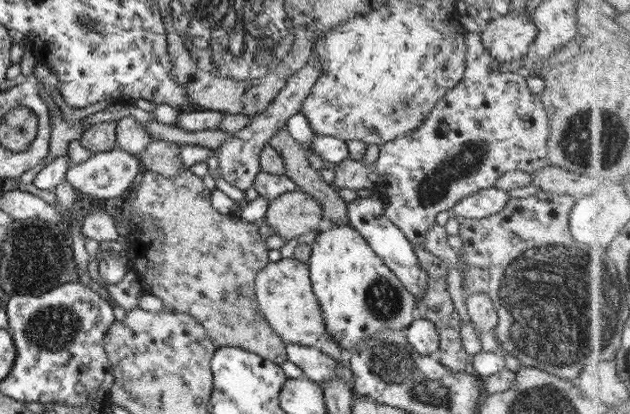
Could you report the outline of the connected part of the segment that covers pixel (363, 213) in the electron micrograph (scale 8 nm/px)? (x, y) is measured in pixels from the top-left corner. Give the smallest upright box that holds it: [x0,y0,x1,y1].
[346,197,428,306]

